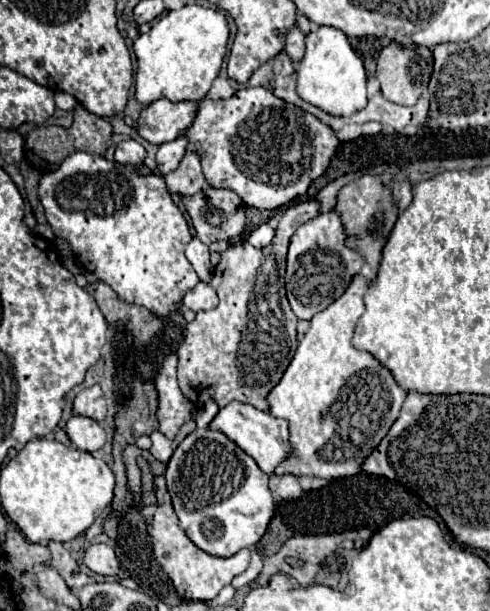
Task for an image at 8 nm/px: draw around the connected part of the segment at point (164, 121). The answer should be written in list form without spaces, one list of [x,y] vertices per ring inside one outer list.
[[[157,99],[141,111],[137,119],[137,135],[155,145],[173,141],[191,125],[195,111],[197,103],[193,101],[171,103],[169,99]]]

